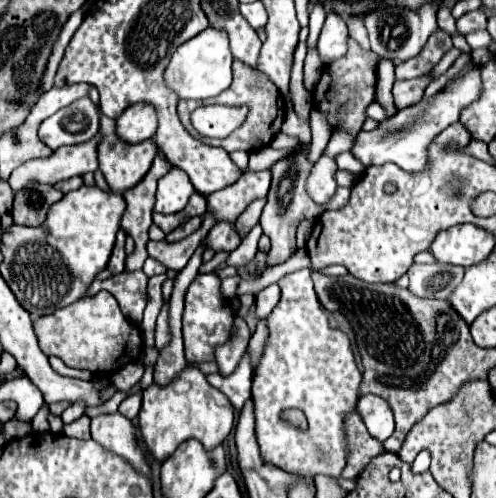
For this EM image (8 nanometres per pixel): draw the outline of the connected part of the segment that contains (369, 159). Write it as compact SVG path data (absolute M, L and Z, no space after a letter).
M478 65L470 69L462 79L456 79L454 85L440 91L436 97L424 99L418 105L412 105L408 109L398 111L392 119L384 119L378 129L374 131L362 131L358 133L358 139L352 147L352 155L364 163L364 167L370 165L384 165L388 161L400 165L408 173L422 173L430 167L428 147L434 141L434 137L446 129L450 123L458 121L460 111L470 105L480 95L480 75Z

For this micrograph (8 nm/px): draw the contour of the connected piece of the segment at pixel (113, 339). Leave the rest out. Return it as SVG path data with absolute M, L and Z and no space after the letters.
M100 291L92 299L80 299L52 315L38 317L34 331L46 355L56 355L68 367L88 369L92 373L114 373L118 367L130 363L130 359L136 359L142 349L138 325L122 315L116 299L108 291Z

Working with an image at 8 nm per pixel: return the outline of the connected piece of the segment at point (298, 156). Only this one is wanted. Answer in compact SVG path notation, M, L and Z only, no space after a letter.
M302 143L298 151L294 151L292 155L276 161L270 167L272 185L270 185L270 191L268 191L268 203L266 203L262 217L260 217L260 225L262 225L264 233L272 239L272 249L268 253L268 265L284 263L290 255L294 255L298 223L302 219L318 217L324 211L312 201L312 197L306 191L306 179L312 171L312 163L308 161L308 151L310 151L310 143Z

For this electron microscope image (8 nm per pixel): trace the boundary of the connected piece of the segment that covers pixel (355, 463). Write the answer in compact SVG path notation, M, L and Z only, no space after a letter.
M354 409L346 417L346 445L348 445L348 463L342 471L342 479L350 479L362 473L362 469L368 465L368 461L378 455L378 445L374 445L372 437L366 433L366 427L362 425L358 411Z

